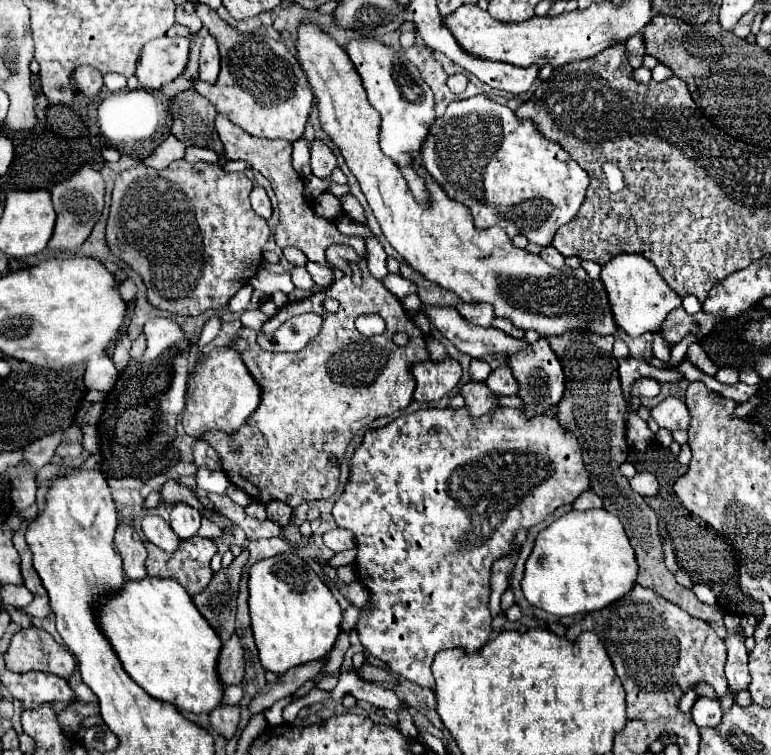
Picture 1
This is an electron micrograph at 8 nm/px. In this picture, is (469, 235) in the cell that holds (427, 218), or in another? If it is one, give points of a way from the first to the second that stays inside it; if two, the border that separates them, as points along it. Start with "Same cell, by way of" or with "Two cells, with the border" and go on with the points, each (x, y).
Same cell, by way of (446, 217), (456, 215)

